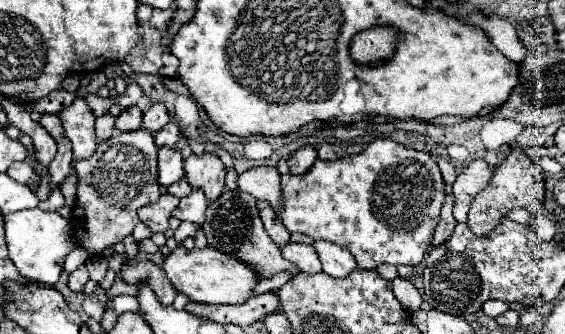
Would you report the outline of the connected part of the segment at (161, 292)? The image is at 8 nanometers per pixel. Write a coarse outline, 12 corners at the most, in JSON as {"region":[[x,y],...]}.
{"region":[[147,260],[123,264],[121,278],[147,284],[163,306],[177,296],[161,266]]}

